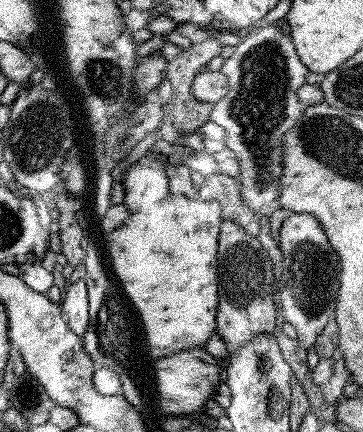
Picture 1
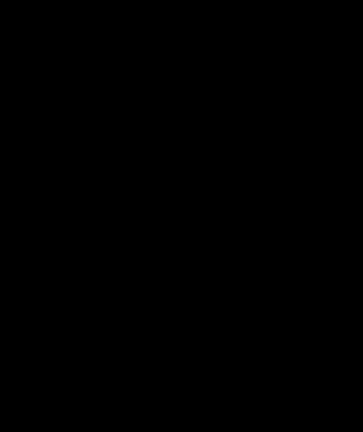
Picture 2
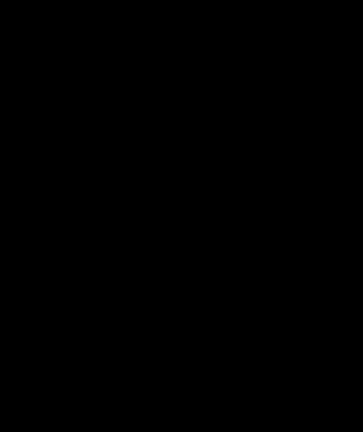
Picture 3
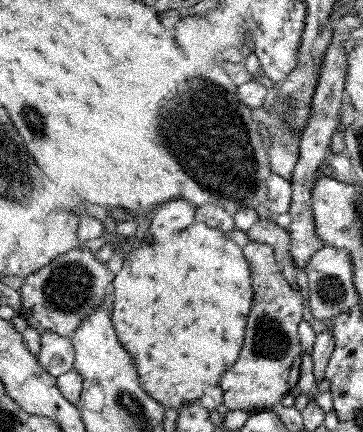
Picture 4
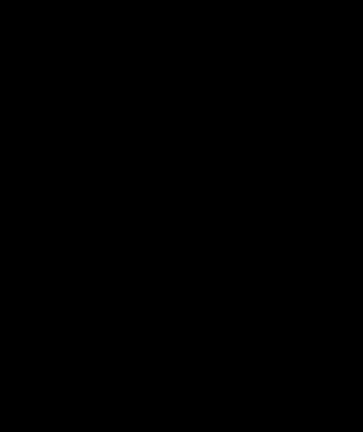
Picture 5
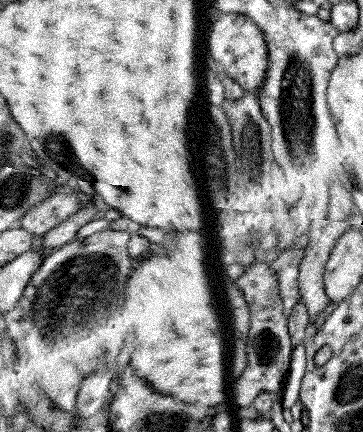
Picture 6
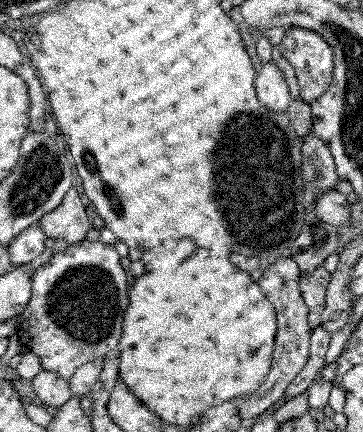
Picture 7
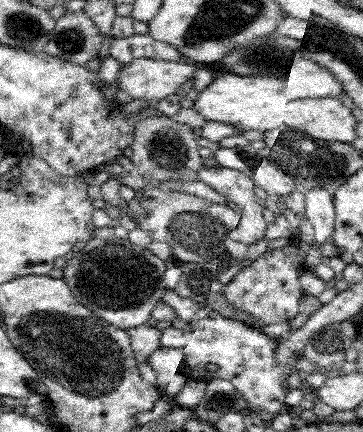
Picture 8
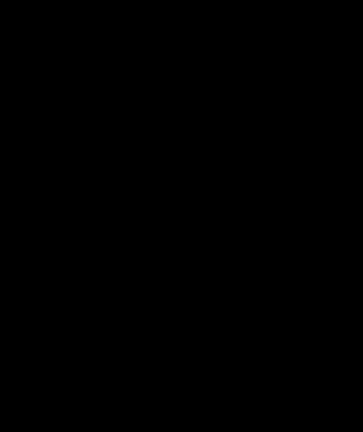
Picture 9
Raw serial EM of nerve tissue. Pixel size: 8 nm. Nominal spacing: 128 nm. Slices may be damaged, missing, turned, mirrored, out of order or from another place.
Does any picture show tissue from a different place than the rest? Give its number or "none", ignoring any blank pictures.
8

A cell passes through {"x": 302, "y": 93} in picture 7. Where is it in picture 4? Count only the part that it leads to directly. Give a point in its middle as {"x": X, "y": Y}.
{"x": 276, "y": 25}

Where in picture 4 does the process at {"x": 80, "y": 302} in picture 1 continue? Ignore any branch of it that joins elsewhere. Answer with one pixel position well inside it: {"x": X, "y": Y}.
{"x": 56, "y": 353}

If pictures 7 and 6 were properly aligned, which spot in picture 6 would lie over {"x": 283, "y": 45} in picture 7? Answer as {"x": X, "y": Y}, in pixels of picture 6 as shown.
{"x": 221, "y": 44}

